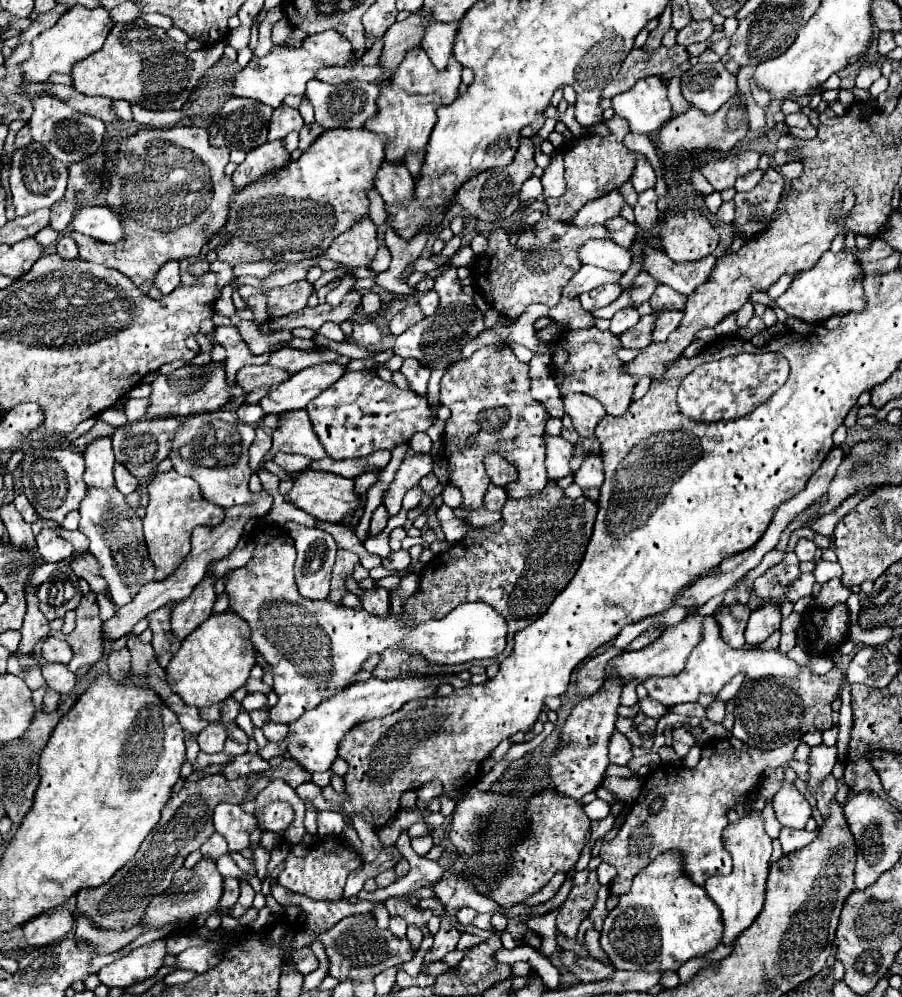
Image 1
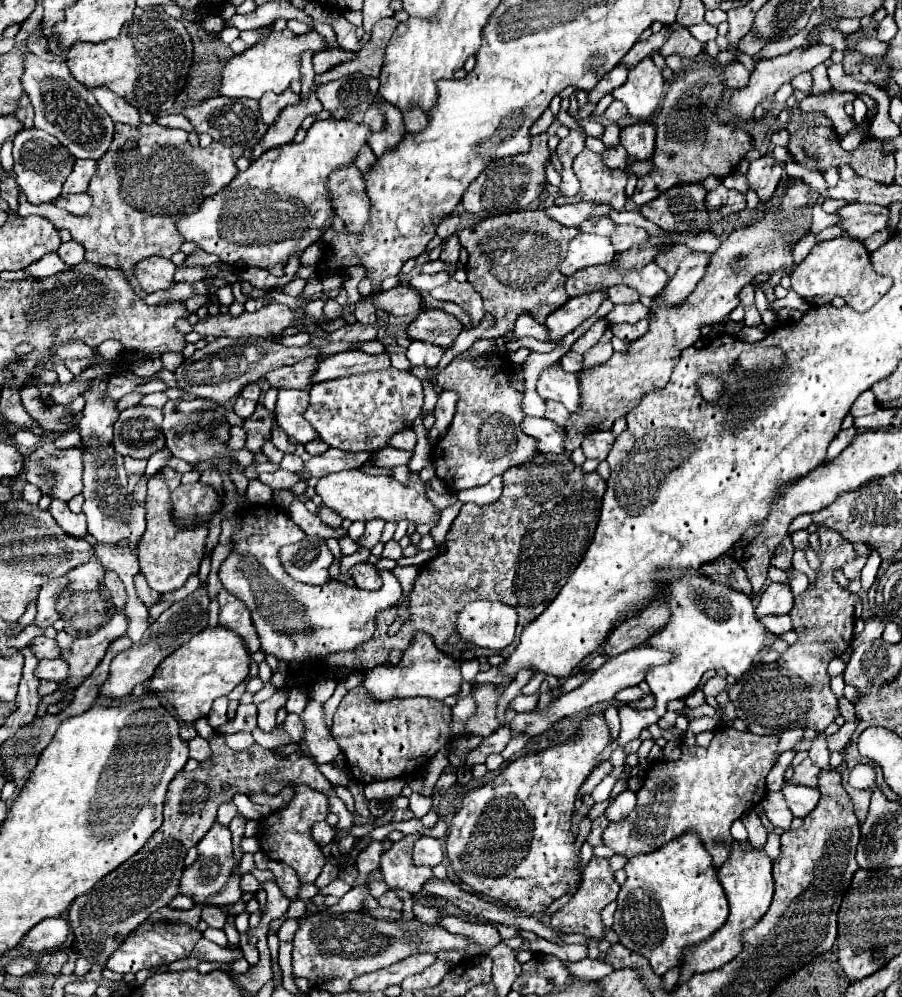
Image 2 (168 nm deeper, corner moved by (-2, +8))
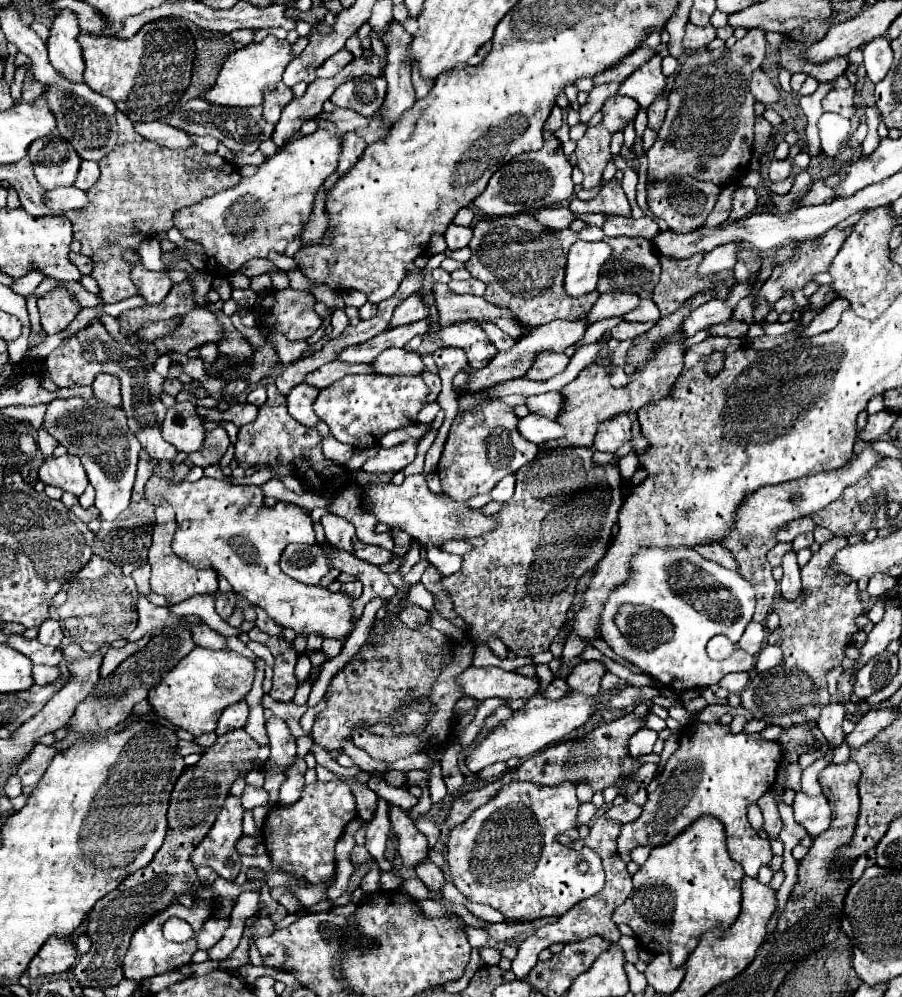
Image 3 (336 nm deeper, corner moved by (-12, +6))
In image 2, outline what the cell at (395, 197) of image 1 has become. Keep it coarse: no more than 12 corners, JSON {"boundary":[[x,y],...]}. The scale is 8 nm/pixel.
{"boundary":[[383,104],[387,126],[367,140],[375,156],[393,150],[405,136],[403,114]]}

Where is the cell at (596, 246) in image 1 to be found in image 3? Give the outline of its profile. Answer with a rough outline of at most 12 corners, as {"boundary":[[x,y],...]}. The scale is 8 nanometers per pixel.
{"boundary":[[577,240],[567,256],[571,298],[597,286],[609,258],[605,242]]}

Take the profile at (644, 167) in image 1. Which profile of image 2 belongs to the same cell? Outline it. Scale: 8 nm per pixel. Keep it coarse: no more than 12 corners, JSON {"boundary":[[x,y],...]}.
{"boundary":[[649,122],[621,128],[621,146],[637,162],[651,160],[655,128]]}

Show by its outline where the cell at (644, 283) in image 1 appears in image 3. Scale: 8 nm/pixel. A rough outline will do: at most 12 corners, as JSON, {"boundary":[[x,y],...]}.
{"boundary":[[601,294],[587,324],[625,316],[639,304],[637,294]]}

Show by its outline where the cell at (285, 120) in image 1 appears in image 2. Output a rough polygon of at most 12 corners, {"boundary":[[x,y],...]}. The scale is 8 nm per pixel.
{"boundary":[[293,90],[267,94],[259,100],[261,120],[275,124],[279,112],[297,104]]}

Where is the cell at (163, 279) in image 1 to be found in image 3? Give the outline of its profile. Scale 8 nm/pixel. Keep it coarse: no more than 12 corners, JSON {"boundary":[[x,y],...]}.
{"boundary":[[143,264],[131,278],[147,304],[159,304],[173,286],[165,272]]}

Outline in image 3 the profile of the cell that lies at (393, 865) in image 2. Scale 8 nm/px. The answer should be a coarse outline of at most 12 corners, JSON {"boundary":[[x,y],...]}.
{"boundary":[[397,806],[389,820],[403,864],[413,868],[429,852],[425,834]]}

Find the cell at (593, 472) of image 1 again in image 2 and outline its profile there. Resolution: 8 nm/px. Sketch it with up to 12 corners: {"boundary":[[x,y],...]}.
{"boundary":[[593,432],[583,440],[587,458],[603,462],[613,446],[615,434]]}

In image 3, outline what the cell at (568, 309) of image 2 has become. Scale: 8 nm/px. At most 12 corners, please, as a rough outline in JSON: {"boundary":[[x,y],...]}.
{"boundary":[[585,318],[553,320],[469,372],[455,394],[521,378],[545,350],[563,352],[585,334]]}

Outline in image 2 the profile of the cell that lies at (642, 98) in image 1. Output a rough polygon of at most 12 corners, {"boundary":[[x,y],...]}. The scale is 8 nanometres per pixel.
{"boundary":[[651,58],[631,68],[611,94],[629,116],[647,122],[661,104],[665,80]]}

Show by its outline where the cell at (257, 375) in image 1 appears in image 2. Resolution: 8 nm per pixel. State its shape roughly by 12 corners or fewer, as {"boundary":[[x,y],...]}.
{"boundary":[[317,360],[271,370],[269,386],[307,390]]}

